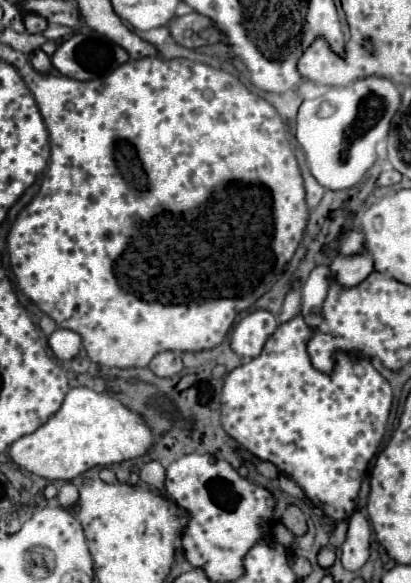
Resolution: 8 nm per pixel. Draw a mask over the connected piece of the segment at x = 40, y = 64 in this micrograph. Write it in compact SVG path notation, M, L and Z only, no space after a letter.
M35 50L31 54L31 64L39 72L51 72L51 58L43 50Z

